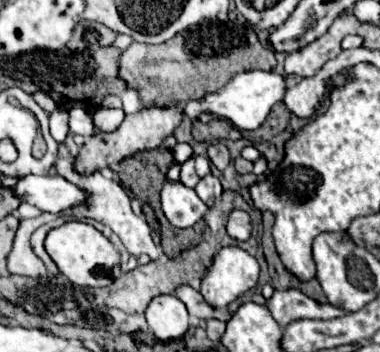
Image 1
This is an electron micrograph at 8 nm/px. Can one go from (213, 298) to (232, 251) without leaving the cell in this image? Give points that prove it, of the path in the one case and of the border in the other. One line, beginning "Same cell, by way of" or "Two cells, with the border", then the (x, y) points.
Same cell, by way of (224, 276)

